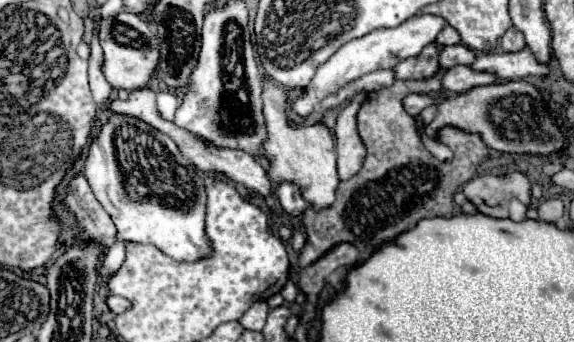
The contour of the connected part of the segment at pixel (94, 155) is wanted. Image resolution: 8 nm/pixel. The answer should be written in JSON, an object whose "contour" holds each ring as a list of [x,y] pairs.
{"contour":[[[112,114],[100,124],[98,136],[92,138],[84,174],[94,196],[112,216],[118,228],[118,240],[102,258],[98,274],[108,278],[124,262],[124,242],[154,244],[174,260],[194,262],[210,254],[210,242],[204,234],[206,192],[202,172],[190,164],[170,136],[150,128],[146,122]]]}

